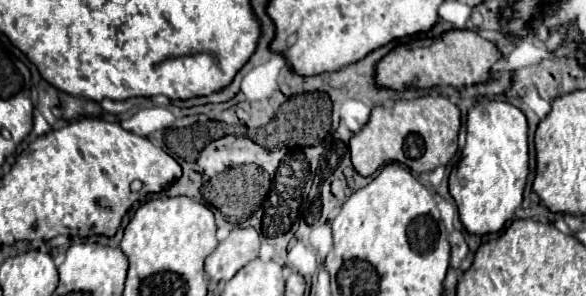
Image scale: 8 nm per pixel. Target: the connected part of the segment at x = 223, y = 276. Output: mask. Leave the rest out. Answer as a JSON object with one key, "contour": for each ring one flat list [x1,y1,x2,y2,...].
{"contour":[[233,228,231,234,207,256,205,272,211,280,231,280,245,264,259,256,259,234,253,228]]}

